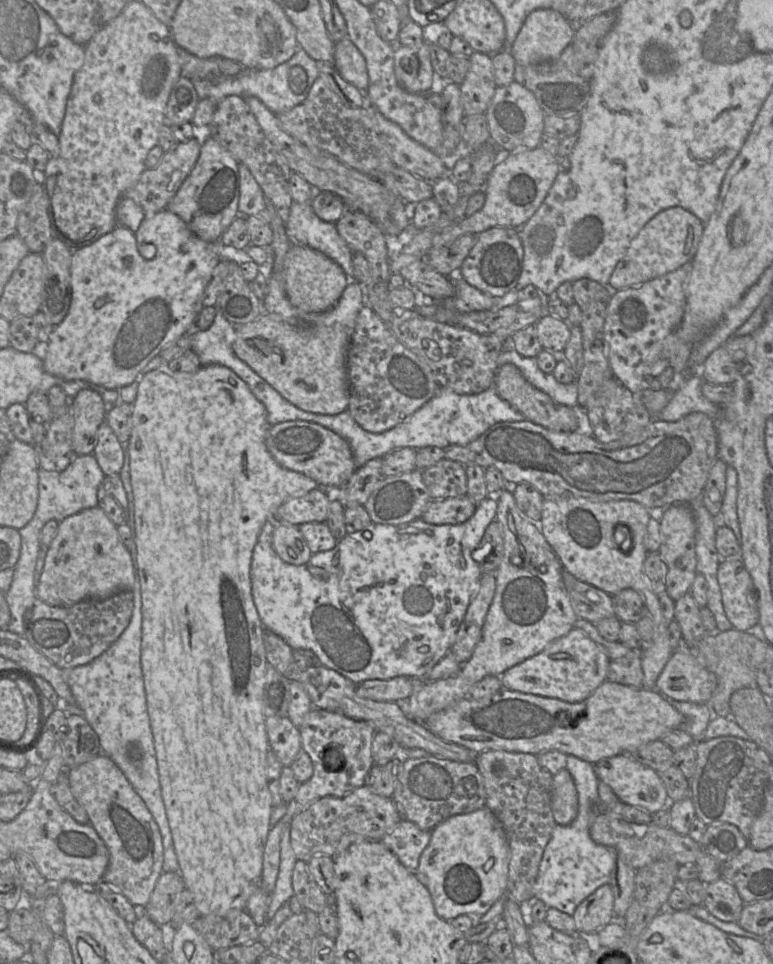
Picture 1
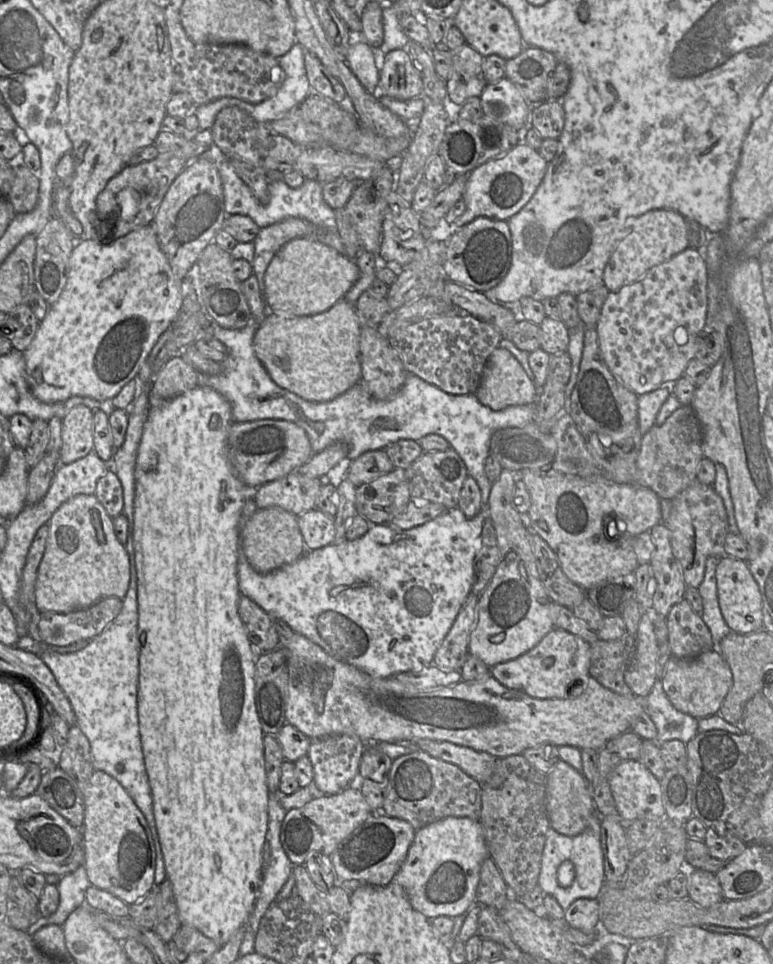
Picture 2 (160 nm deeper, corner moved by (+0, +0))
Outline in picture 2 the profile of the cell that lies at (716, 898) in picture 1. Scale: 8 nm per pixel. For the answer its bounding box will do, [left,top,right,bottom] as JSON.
[688,869,724,907]

